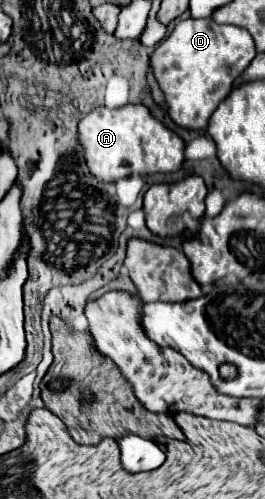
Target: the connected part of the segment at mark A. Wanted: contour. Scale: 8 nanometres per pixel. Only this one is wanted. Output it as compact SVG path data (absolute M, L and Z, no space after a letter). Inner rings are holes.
M127 104L121 108L99 106L79 122L79 134L89 170L101 180L119 180L133 172L155 174L175 172L185 160L185 140L169 130L145 104Z

